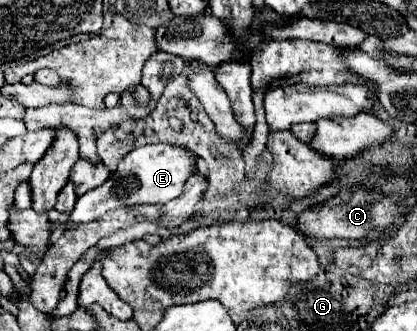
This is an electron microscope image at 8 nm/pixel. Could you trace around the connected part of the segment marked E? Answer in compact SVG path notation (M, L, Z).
M155 143L143 145L129 151L121 161L117 171L105 181L105 185L85 193L73 213L69 215L71 223L91 223L107 211L117 207L135 207L135 205L163 205L181 195L185 181L197 169L197 157L193 151L173 143Z

